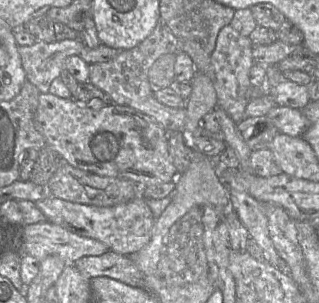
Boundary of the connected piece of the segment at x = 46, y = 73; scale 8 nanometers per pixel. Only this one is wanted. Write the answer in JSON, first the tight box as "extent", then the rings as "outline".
{"extent":[18,39,84,94],"outline":[[[65,39],[52,43],[36,41],[31,46],[19,46],[18,52],[27,80],[44,94],[49,93],[52,81],[60,77],[65,68],[65,60],[79,55],[84,47],[81,39]]]}

